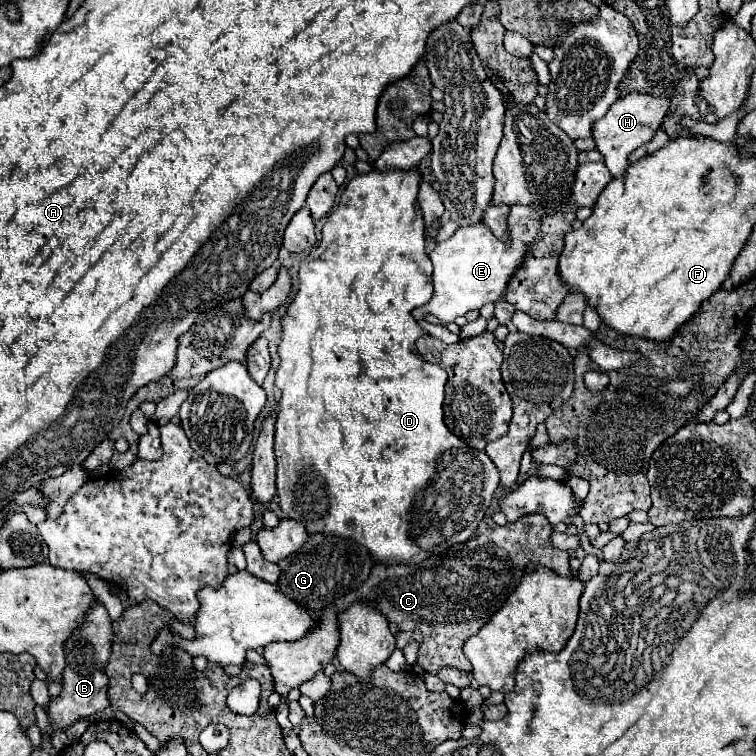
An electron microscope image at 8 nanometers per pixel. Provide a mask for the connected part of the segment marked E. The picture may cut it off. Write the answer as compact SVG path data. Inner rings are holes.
M511 207L509 213L509 229L511 229L511 245L501 243L485 225L459 227L455 235L443 243L437 243L429 253L433 263L433 297L429 303L413 309L413 319L423 321L433 315L443 325L455 321L459 315L467 315L473 309L481 309L485 303L495 301L505 293L509 277L515 273L517 265L523 261L525 245L531 243L537 235L537 225L545 217L541 209L535 207Z

